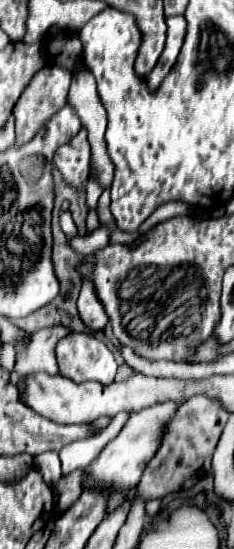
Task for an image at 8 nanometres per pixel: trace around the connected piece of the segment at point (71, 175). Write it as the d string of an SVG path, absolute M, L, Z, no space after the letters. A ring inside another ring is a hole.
M79 130L79 134L65 144L55 156L55 164L61 170L63 178L73 184L81 186L83 180L87 180L87 164L89 164L89 142L85 130Z

